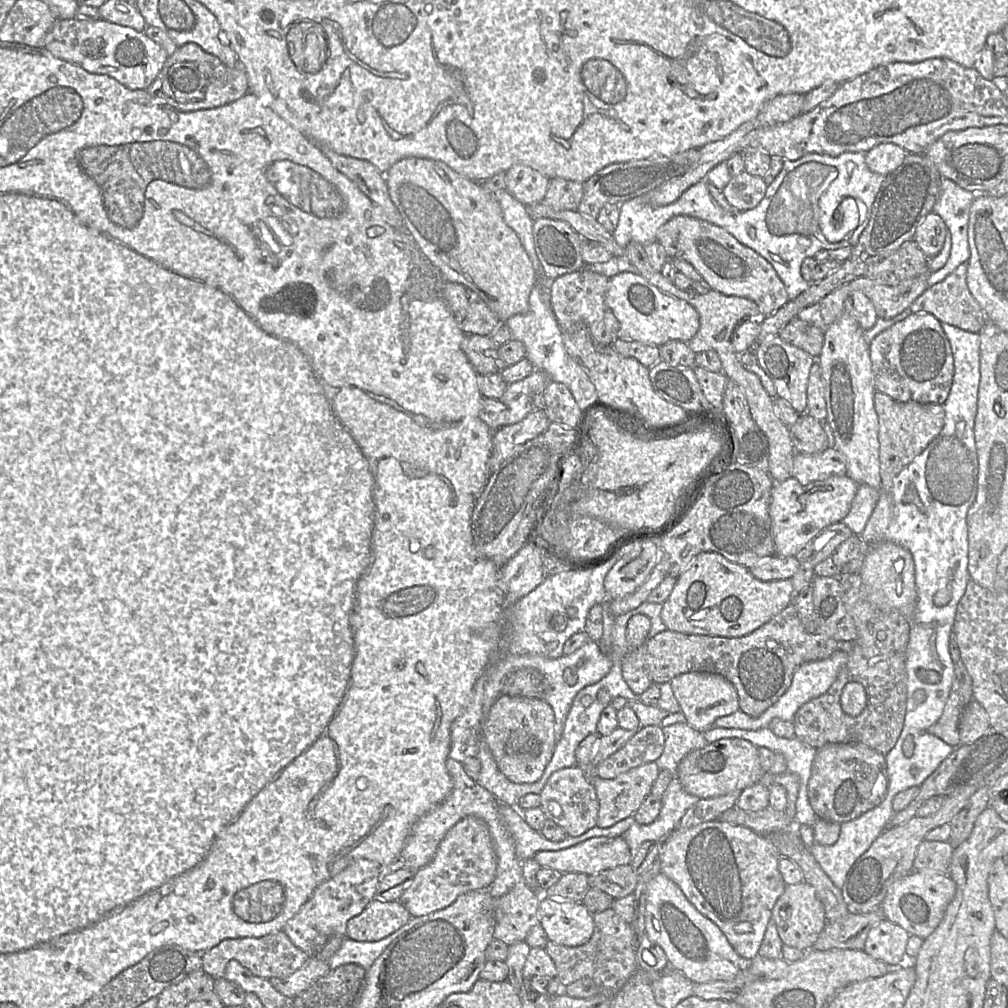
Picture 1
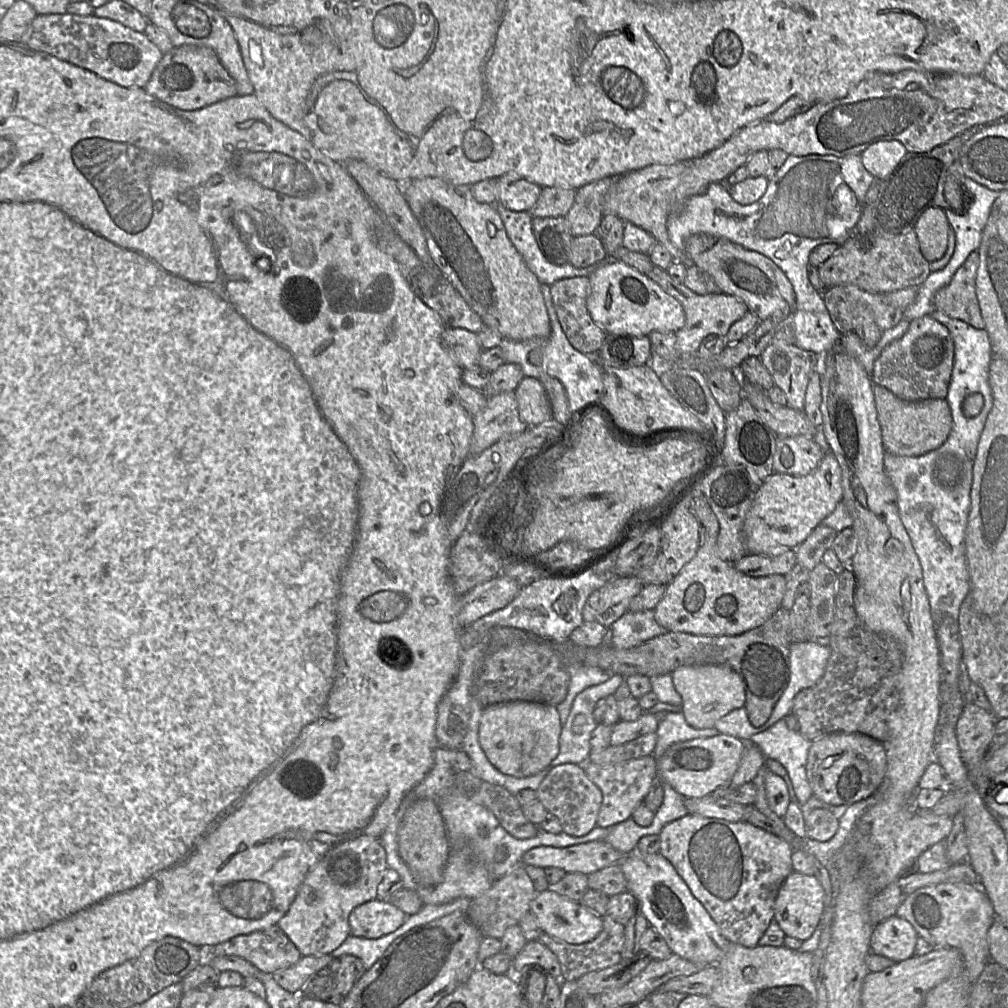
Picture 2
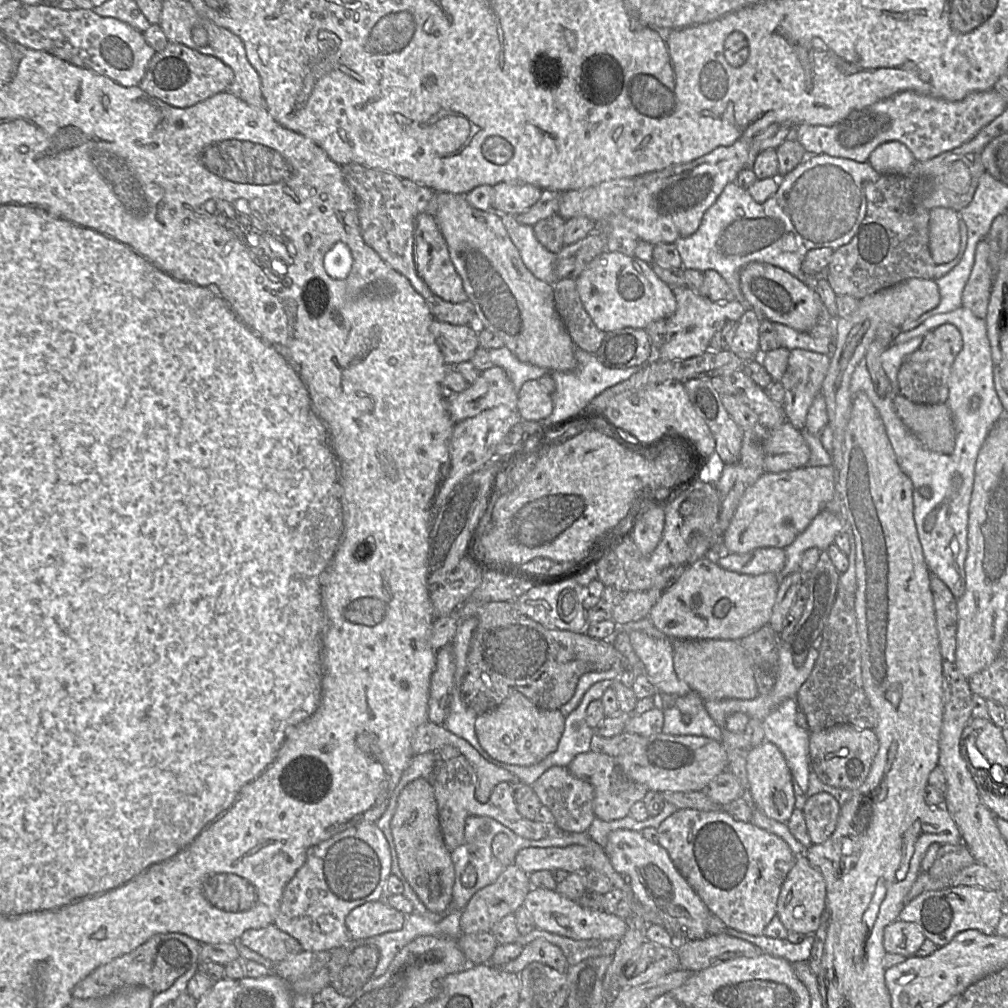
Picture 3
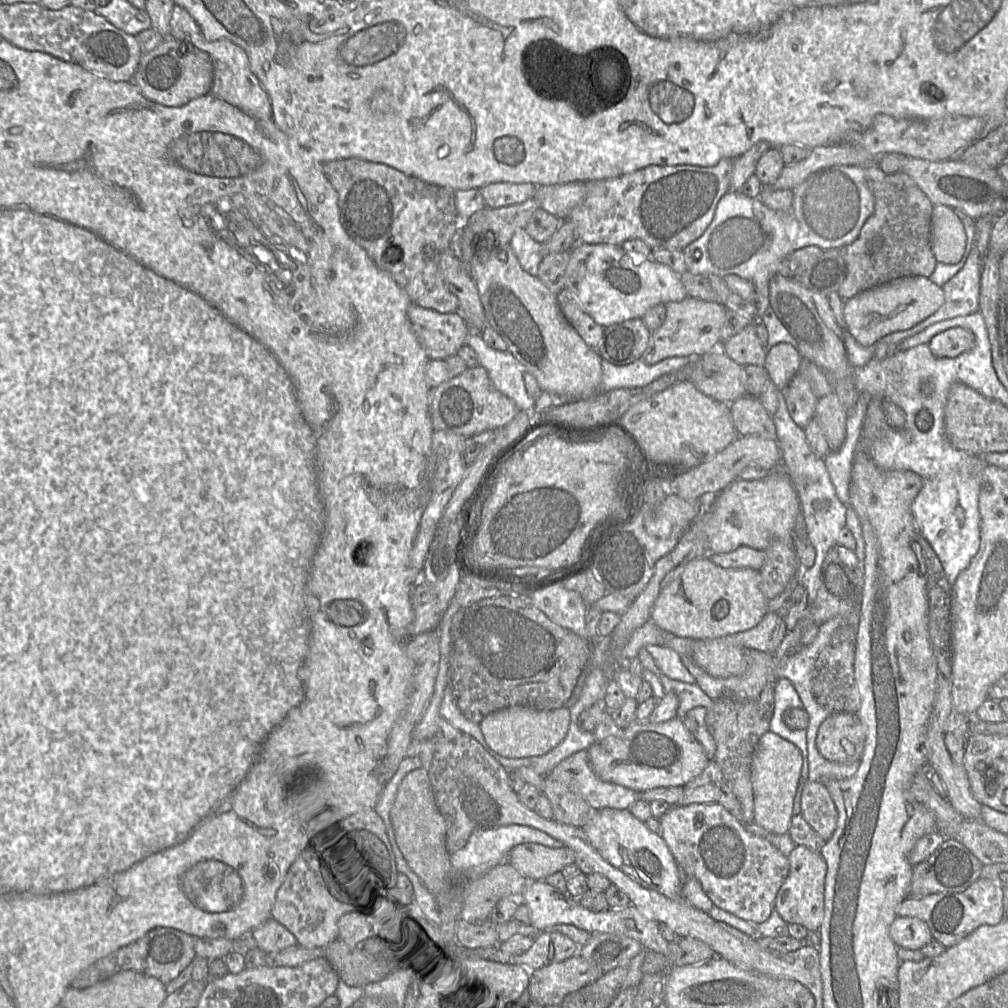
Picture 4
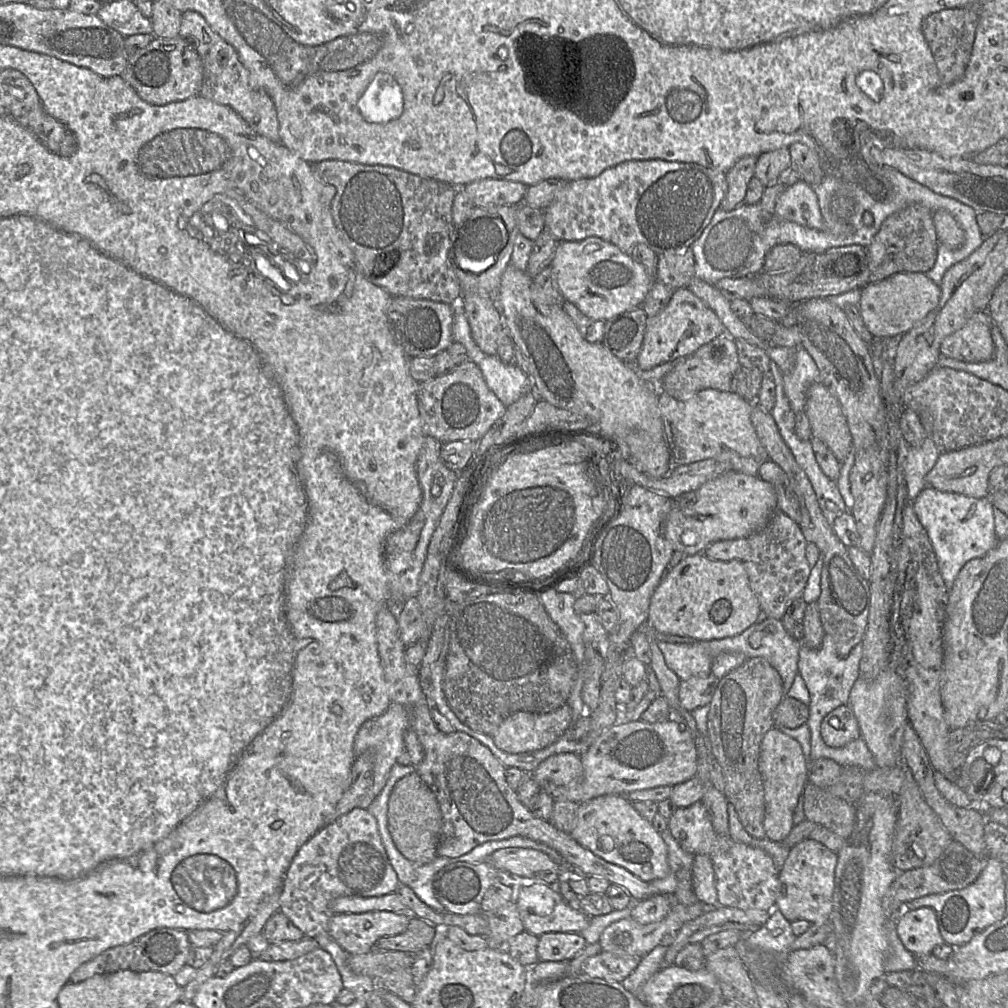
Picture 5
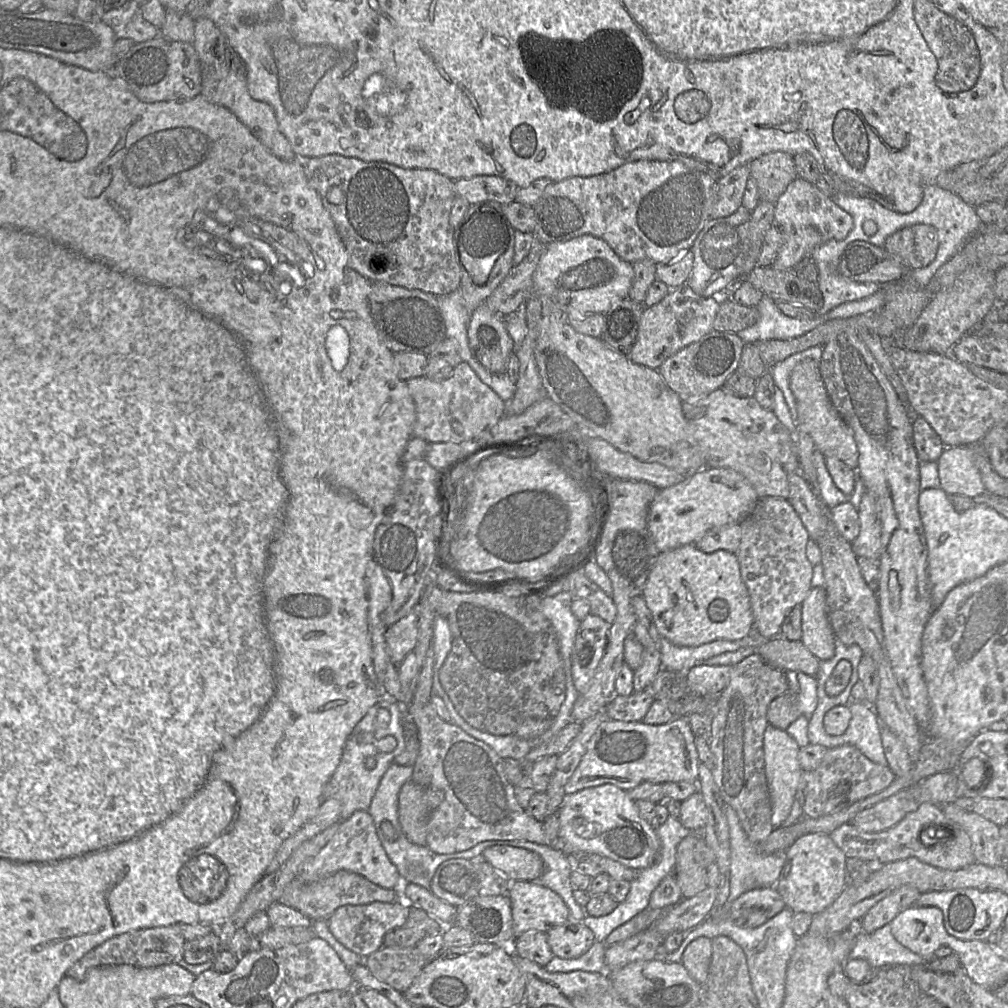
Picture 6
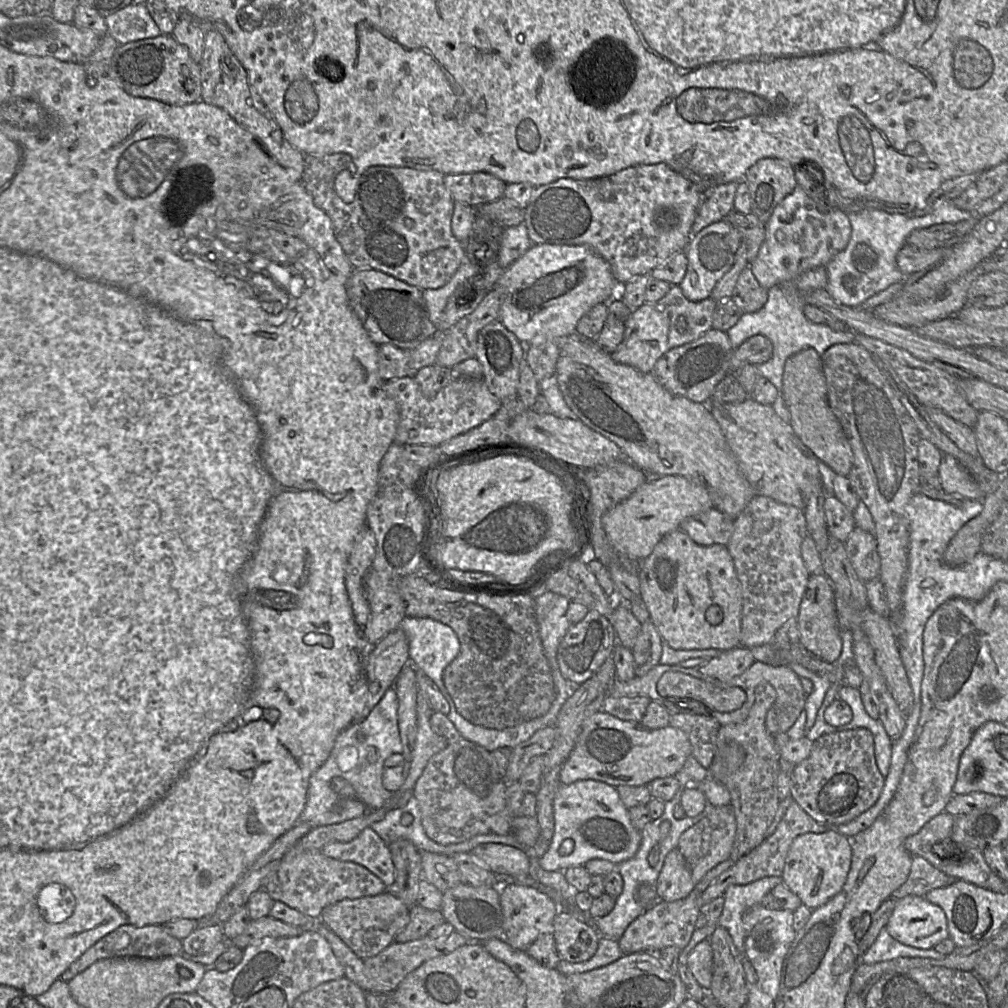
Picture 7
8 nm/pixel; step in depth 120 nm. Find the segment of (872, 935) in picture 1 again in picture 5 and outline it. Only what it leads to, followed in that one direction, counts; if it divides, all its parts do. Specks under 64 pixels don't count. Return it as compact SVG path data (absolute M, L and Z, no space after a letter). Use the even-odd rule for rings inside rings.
M929 907L901 913L896 918L896 931L904 947L915 956L932 953L935 946L945 943L939 931L936 912Z

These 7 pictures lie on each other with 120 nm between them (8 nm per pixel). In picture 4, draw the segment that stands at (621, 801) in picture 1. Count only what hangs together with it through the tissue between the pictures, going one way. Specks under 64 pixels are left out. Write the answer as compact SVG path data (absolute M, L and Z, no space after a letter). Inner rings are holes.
M586 750L564 759L545 776L565 784L584 799L593 811L603 808L628 810L640 798L640 794L634 790L597 777Z

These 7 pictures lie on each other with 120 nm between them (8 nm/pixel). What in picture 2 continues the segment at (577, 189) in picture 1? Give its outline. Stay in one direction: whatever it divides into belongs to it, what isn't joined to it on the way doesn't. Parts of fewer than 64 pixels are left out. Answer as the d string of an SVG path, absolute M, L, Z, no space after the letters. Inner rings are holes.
M542 187L541 195L529 211L533 218L565 217L571 209L576 190L562 187Z

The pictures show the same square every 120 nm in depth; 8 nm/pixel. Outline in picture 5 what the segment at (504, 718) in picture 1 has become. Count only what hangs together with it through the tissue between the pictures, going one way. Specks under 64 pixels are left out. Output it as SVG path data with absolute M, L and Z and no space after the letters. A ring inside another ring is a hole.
M567 704L545 714L519 711L504 720L492 738L495 745L507 753L540 750L568 730L571 718L571 708Z

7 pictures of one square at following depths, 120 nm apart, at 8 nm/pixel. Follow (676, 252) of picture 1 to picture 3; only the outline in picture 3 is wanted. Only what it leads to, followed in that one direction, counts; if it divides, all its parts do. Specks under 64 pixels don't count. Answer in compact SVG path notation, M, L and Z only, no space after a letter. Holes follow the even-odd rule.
M752 262L746 265L740 272L740 289L751 308L762 318L800 332L809 331L819 324L821 311L825 308L812 286L801 282L789 272L767 263Z

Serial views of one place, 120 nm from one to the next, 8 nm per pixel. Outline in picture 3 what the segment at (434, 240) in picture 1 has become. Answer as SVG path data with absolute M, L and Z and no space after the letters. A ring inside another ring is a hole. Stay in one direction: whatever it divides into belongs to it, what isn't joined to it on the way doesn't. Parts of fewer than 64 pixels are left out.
M436 192L427 212L433 215L446 241L451 261L462 280L468 298L467 303L473 310L479 328L486 328L493 332L522 362L546 368L549 371L574 370L577 367L574 355L577 346L555 308L553 287L536 278L526 268L504 226L503 215L493 209L475 208L467 202L465 194L451 192Z

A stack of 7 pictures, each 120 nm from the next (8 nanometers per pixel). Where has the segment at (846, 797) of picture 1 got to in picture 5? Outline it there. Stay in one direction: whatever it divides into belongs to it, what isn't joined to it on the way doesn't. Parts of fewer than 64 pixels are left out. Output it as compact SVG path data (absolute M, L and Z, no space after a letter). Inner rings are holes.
M848 704L824 717L820 734L824 743L833 748L843 747L861 737L858 721Z

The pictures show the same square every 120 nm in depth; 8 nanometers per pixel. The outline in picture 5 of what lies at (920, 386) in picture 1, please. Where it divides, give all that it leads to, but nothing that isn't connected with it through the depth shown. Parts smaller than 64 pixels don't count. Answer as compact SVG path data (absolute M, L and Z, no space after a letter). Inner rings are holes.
M988 311L977 312L967 323L947 336L940 345L940 351L949 358L964 362L984 362L995 353L991 335L994 325Z

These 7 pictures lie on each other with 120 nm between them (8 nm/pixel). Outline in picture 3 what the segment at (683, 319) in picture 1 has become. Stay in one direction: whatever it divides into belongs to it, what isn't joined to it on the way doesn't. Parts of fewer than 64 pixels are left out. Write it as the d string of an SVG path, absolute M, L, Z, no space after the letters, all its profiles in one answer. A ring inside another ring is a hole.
M605 249L589 262L576 283L584 309L605 333L623 328L645 329L651 322L669 318L677 308L671 287L656 275L650 263L619 252Z

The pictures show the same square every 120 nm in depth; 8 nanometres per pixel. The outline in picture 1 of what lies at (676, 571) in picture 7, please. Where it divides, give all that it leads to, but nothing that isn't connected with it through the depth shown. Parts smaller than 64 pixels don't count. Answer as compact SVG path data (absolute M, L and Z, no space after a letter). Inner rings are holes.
M716 552L698 554L677 579L664 602L661 618L667 628L686 634L741 637L778 615L794 598L791 579L762 581L750 569L729 561Z

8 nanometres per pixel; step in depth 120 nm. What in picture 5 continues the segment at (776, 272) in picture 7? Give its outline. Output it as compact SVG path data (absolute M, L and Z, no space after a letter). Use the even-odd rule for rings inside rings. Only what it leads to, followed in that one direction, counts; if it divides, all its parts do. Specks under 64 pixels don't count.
M798 180L778 196L775 216L808 228L824 230L817 195L814 188L803 180Z

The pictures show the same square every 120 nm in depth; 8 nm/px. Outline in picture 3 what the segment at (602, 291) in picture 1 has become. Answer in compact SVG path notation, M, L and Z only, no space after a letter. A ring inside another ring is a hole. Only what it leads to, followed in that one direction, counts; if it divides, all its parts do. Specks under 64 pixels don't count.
M559 279L552 287L555 308L574 344L588 353L595 354L606 333L596 327L584 309L576 279Z

